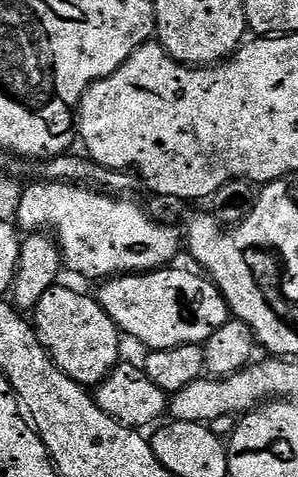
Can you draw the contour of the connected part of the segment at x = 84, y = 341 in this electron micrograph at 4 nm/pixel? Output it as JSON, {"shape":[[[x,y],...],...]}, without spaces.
{"shape":[[[65,284],[52,286],[38,300],[34,311],[36,335],[42,348],[52,357],[54,364],[85,388],[95,388],[108,377],[108,373],[121,361],[120,330],[106,316],[91,293],[71,290]]]}

